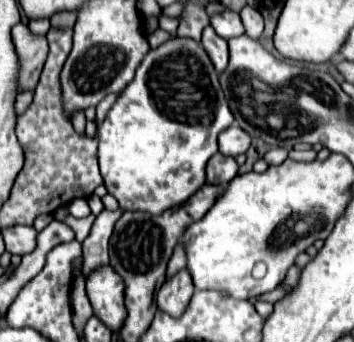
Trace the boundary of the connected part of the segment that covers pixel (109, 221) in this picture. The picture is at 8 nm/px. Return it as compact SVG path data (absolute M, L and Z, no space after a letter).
M122 208L116 212L110 210L102 210L90 230L90 234L86 236L86 240L82 242L82 250L84 250L84 268L82 274L88 276L96 266L108 264L108 240L112 236L112 228L118 222L118 218L122 216Z

